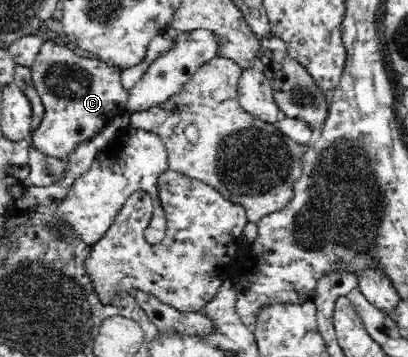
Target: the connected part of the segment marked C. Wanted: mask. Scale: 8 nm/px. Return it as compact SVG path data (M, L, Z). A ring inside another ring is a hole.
M51 38L42 45L36 62L31 66L32 80L46 107L46 114L40 126L33 132L33 141L44 154L62 159L79 142L96 134L98 128L106 126L114 116L127 112L125 104L128 98L126 89L120 84L120 72L116 68L98 60L75 55L69 44L63 46Z

